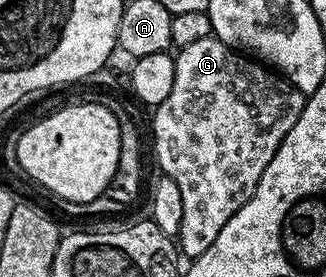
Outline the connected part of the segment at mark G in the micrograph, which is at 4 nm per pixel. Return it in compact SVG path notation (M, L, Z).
M213 35L177 50L174 62L176 80L172 82L172 92L153 110L154 157L161 172L180 187L180 199L184 202L177 248L183 258L197 259L216 243L216 235L220 235L224 223L252 199L256 183L260 183L260 175L264 175L264 167L272 163L272 155L276 155L284 135L288 135L296 119L300 119L307 94L301 93L275 70L230 49Z

